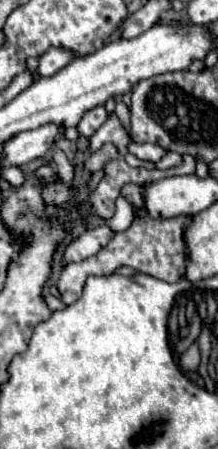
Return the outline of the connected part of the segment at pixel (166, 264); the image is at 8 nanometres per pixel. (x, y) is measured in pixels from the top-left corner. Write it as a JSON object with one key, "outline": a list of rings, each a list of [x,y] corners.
{"outline":[[[140,214],[126,232],[118,232],[112,238],[112,242],[108,242],[108,246],[104,250],[100,250],[96,256],[86,258],[78,264],[68,264],[62,270],[58,284],[56,284],[58,292],[60,292],[60,300],[64,304],[74,304],[80,298],[84,280],[88,276],[108,276],[120,266],[130,266],[138,272],[150,274],[150,276],[166,280],[166,282],[178,282],[186,272],[186,266],[184,266],[186,246],[184,246],[182,232],[184,232],[184,226],[188,220],[190,220],[190,216],[180,216],[180,218],[170,218],[170,220],[152,220],[144,214]]]}

